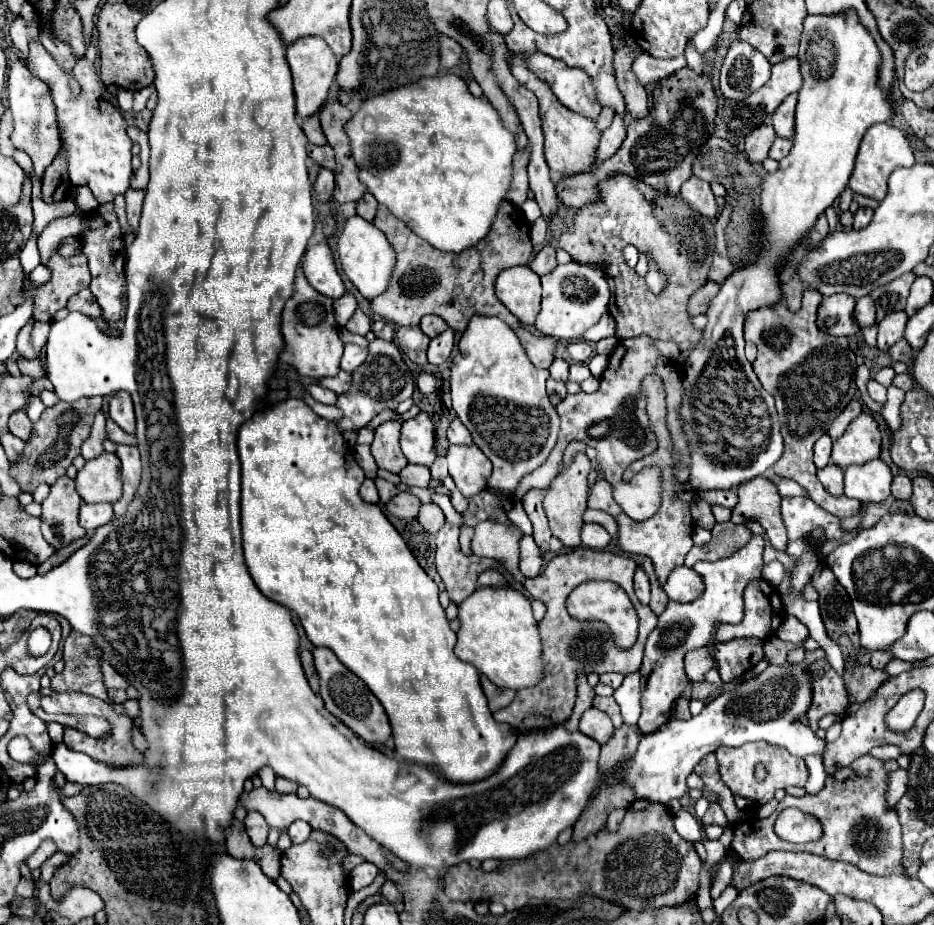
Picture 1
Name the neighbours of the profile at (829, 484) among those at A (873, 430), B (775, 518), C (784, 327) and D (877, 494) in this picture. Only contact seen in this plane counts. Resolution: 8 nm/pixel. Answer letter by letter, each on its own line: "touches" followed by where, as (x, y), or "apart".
A: touches (837, 465)
B: apart
C: touches (823, 486)
D: touches (843, 481)

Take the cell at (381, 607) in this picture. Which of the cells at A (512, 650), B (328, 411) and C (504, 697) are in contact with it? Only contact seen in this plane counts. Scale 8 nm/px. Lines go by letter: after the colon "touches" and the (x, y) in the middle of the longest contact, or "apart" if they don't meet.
A: touches (461, 659)
B: touches (315, 412)
C: touches (484, 694)

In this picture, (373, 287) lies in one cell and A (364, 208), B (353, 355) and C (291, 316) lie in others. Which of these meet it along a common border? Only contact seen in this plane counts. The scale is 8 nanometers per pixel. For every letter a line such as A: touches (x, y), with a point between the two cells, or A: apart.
A: touches (364, 218)
B: apart
C: apart

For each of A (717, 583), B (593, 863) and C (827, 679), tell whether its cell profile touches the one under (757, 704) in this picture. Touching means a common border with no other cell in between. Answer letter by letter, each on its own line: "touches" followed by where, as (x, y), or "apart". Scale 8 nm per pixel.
A: touches (657, 729)
B: touches (651, 800)
C: touches (812, 688)

